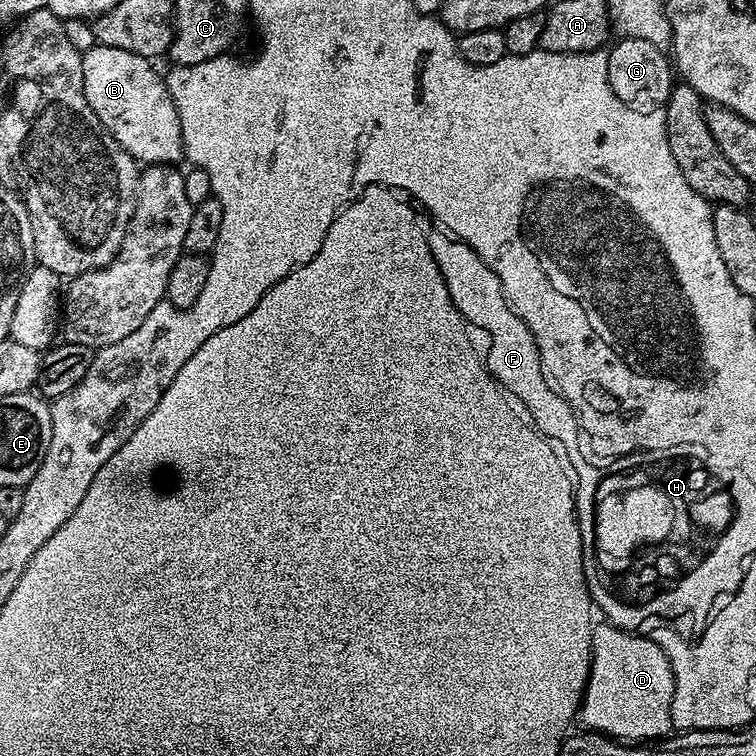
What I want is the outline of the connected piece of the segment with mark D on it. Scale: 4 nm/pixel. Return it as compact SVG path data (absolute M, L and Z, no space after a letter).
M598 622L592 627L593 655L584 699L580 701L578 720L579 723L584 723L585 729L603 734L617 742L660 742L673 731L674 674L672 667L662 648L652 641L651 637L640 635L642 634L617 628L616 625L607 622Z

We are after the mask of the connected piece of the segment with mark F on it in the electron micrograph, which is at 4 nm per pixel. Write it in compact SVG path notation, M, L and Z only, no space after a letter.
M434 230L428 232L430 254L434 254L434 262L438 262L438 270L442 270L442 278L446 282L446 290L454 306L461 316L471 323L473 320L474 323L481 324L492 335L488 340L488 356L486 352L486 367L489 374L523 409L532 427L541 436L562 443L567 450L570 450L570 458L574 458L575 468L579 469L580 475L580 487L574 492L574 511L580 522L582 549L586 549L591 544L592 538L591 497L588 494L588 485L590 471L594 465L580 453L582 433L579 424L576 423L576 413L573 412L570 402L566 402L566 398L562 398L552 387L552 383L544 377L534 334L530 334L526 322L522 322L522 318L518 318L518 314L514 314L514 310L506 302L500 280L494 274L494 270L490 270L490 266L486 266L486 262L482 262L482 258L478 258L476 251L466 242L457 240L447 231L436 231L440 232Z

